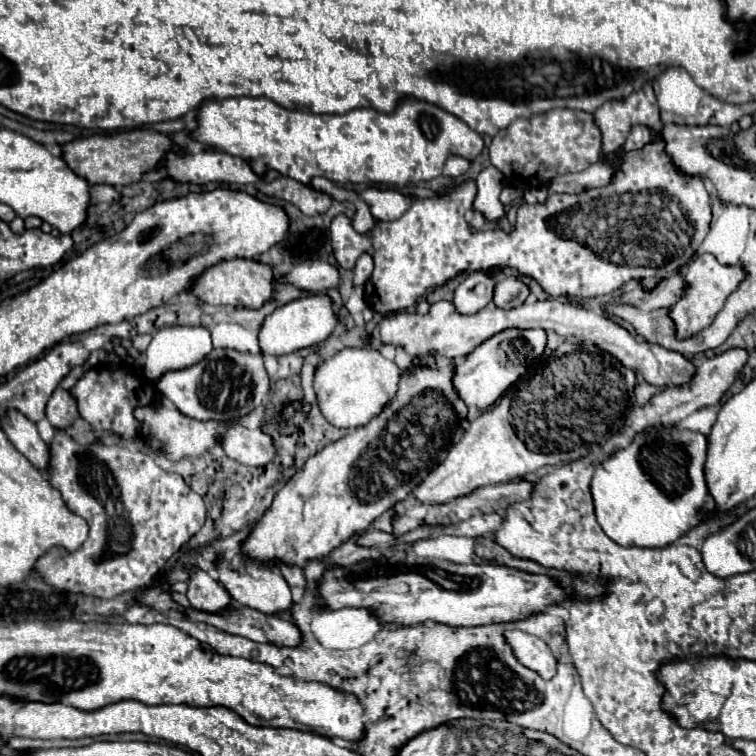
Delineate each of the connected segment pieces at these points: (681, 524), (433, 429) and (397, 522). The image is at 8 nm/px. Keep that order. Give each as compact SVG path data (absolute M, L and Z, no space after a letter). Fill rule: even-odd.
M660 426L636 434L630 446L616 450L604 462L596 464L590 482L590 492L594 500L594 514L604 534L620 546L664 548L676 542L694 526L698 526L704 520L704 516L708 516L716 508L704 478L706 452L708 452L708 438L702 432Z
M410 366L400 372L398 392L380 414L376 414L366 426L358 426L354 432L330 442L320 452L310 456L306 464L282 486L282 490L274 496L272 506L246 538L242 546L244 556L260 560L264 565L272 564L274 560L286 560L286 564L304 566L308 560L324 558L352 534L368 530L380 514L404 500L446 458L450 446L456 442L456 434L460 430L458 408L466 406L458 398L452 376L454 366Z
M394 516L394 518L392 518L392 530L394 530L396 536L414 530L416 526L420 526L418 520L412 520L410 516Z

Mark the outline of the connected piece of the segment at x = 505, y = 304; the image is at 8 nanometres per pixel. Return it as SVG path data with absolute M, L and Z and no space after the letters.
M506 276L500 282L496 282L494 304L498 308L504 308L504 310L516 308L516 306L524 304L526 296L528 296L528 286L524 282L520 282L516 276Z

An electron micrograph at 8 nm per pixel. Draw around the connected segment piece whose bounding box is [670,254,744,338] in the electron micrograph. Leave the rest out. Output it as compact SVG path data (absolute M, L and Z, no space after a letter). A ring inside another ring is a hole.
M710 254L698 256L690 264L690 270L686 274L686 282L688 282L686 294L670 310L670 316L676 322L676 336L690 338L690 336L698 334L702 328L706 328L712 322L712 318L720 312L720 308L724 306L728 294L734 292L734 288L742 282L742 276L744 276L744 272L740 266L718 264Z

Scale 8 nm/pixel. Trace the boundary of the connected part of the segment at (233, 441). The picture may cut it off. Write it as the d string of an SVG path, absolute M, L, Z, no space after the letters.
M238 422L230 424L230 428L220 434L220 446L228 458L248 466L256 466L256 462L270 462L276 452L268 434L260 428L248 430Z

